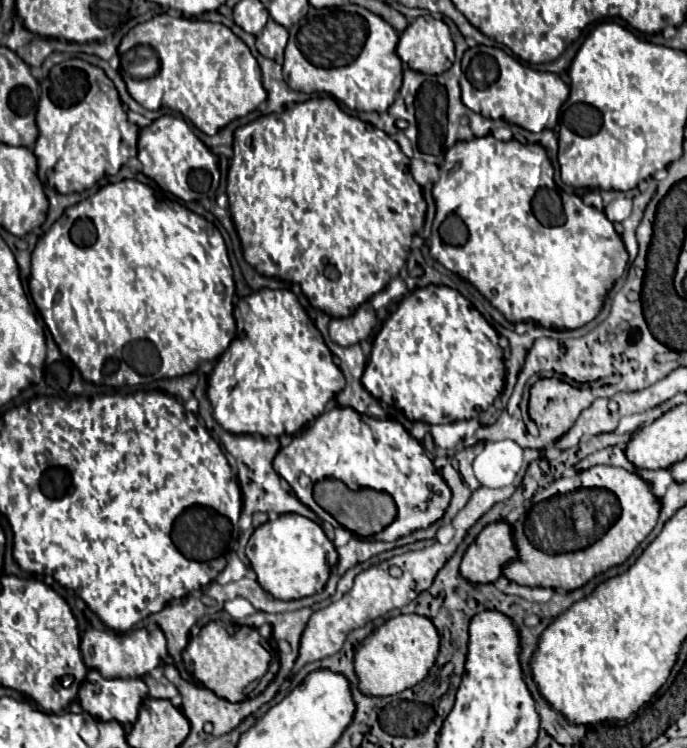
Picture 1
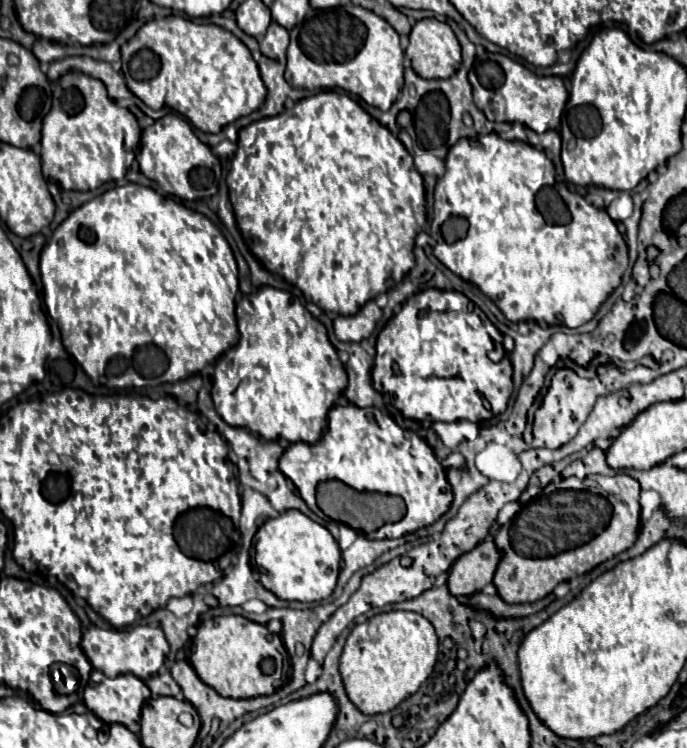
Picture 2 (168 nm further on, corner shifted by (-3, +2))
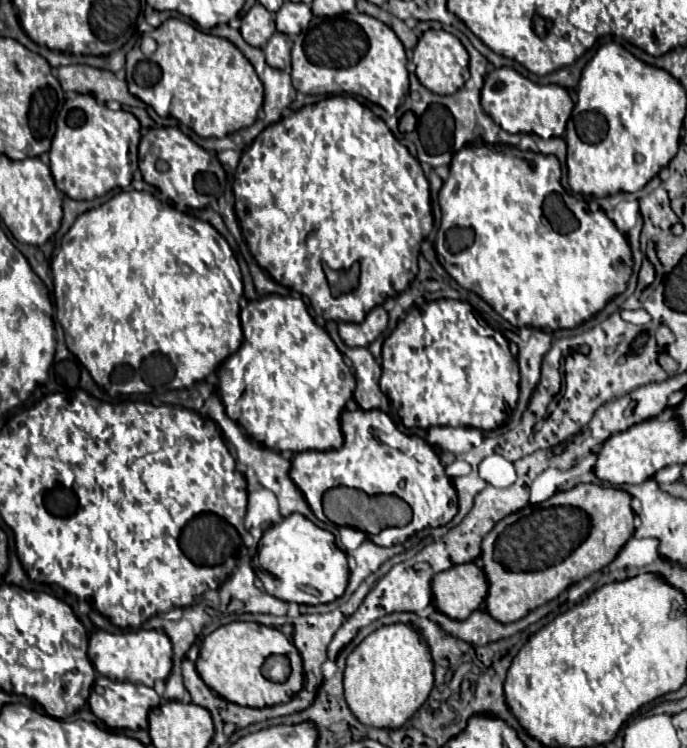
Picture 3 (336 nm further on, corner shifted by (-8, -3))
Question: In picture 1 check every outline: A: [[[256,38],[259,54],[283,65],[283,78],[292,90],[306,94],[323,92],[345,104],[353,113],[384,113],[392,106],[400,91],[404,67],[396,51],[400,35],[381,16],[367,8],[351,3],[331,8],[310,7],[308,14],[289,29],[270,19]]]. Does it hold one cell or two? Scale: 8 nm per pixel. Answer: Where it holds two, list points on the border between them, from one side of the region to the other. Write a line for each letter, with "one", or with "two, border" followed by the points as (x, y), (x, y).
A: two, border (288, 29), (287, 42), (283, 50), (283, 64)

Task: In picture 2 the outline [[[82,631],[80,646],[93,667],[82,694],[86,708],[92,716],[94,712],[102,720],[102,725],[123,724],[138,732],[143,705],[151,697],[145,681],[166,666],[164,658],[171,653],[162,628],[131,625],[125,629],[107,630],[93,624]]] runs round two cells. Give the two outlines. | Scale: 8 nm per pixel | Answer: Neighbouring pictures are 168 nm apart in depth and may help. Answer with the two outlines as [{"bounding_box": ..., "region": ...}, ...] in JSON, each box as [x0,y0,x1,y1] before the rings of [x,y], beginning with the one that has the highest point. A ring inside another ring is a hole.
[{"bounding_box":[81,625,170,681],"region":[[[96,625],[82,630],[81,648],[86,658],[96,669],[105,676],[116,677],[121,674],[132,674],[146,681],[155,675],[161,667],[166,666],[164,658],[170,656],[170,645],[162,628],[152,626],[133,626],[125,629],[102,629]]]},{"bounding_box":[83,669,151,732],"region":[[[93,669],[86,688],[84,688],[83,702],[93,716],[100,718],[101,724],[123,724],[134,732],[139,731],[141,711],[144,703],[151,697],[151,691],[145,681],[140,680],[132,674],[121,674],[121,676],[109,677],[102,672]]]}]

